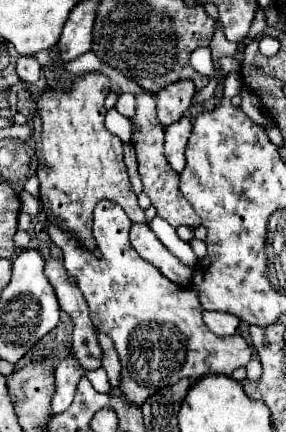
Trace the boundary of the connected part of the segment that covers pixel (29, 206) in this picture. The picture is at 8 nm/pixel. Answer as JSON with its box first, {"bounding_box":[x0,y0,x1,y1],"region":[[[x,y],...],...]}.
{"bounding_box":[19,192,39,218],"region":[[[19,192],[21,196],[21,212],[27,212],[31,218],[37,218],[39,216],[39,204],[37,204],[37,198],[31,196],[29,192]]]}

